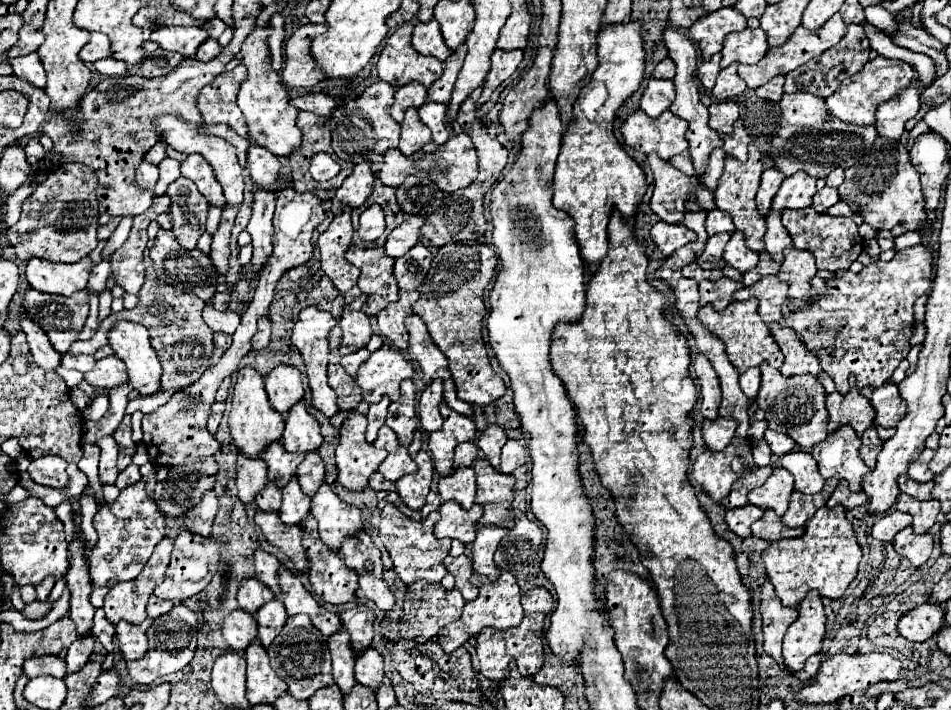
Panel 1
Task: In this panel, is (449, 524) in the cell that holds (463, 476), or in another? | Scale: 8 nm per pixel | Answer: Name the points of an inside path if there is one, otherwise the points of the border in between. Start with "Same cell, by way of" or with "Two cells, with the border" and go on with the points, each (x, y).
Two cells, with the border (442, 502), (451, 500), (456, 501), (456, 503), (460, 505), (462, 509), (467, 510), (471, 509), (475, 504)

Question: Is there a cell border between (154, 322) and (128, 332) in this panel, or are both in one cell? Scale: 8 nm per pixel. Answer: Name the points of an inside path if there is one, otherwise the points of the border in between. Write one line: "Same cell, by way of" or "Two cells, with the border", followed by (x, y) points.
Two cells, with the border (109, 345), (109, 330), (119, 320), (139, 323), (148, 329), (150, 343), (162, 364), (161, 390)

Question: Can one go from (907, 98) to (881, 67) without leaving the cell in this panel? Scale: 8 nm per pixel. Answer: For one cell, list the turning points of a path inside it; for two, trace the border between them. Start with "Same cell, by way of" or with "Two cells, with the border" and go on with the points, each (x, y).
Two cells, with the border (875, 125), (877, 108), (882, 103), (888, 101), (888, 99), (895, 97), (902, 89), (907, 89), (915, 82)

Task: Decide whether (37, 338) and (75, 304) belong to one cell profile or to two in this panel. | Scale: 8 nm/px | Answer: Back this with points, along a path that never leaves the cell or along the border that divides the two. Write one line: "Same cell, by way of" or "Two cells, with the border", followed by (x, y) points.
Two cells, with the border (22, 308), (44, 329), (48, 339), (51, 341), (52, 347), (61, 354)

